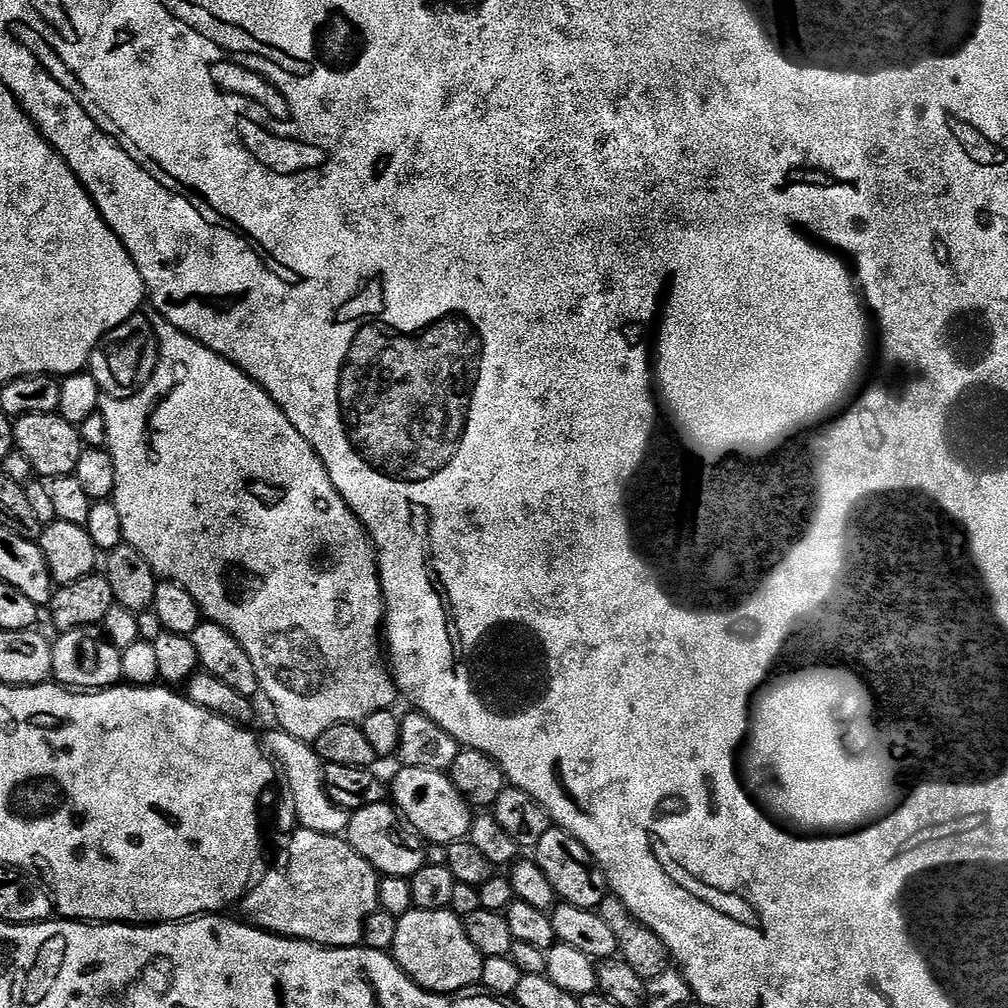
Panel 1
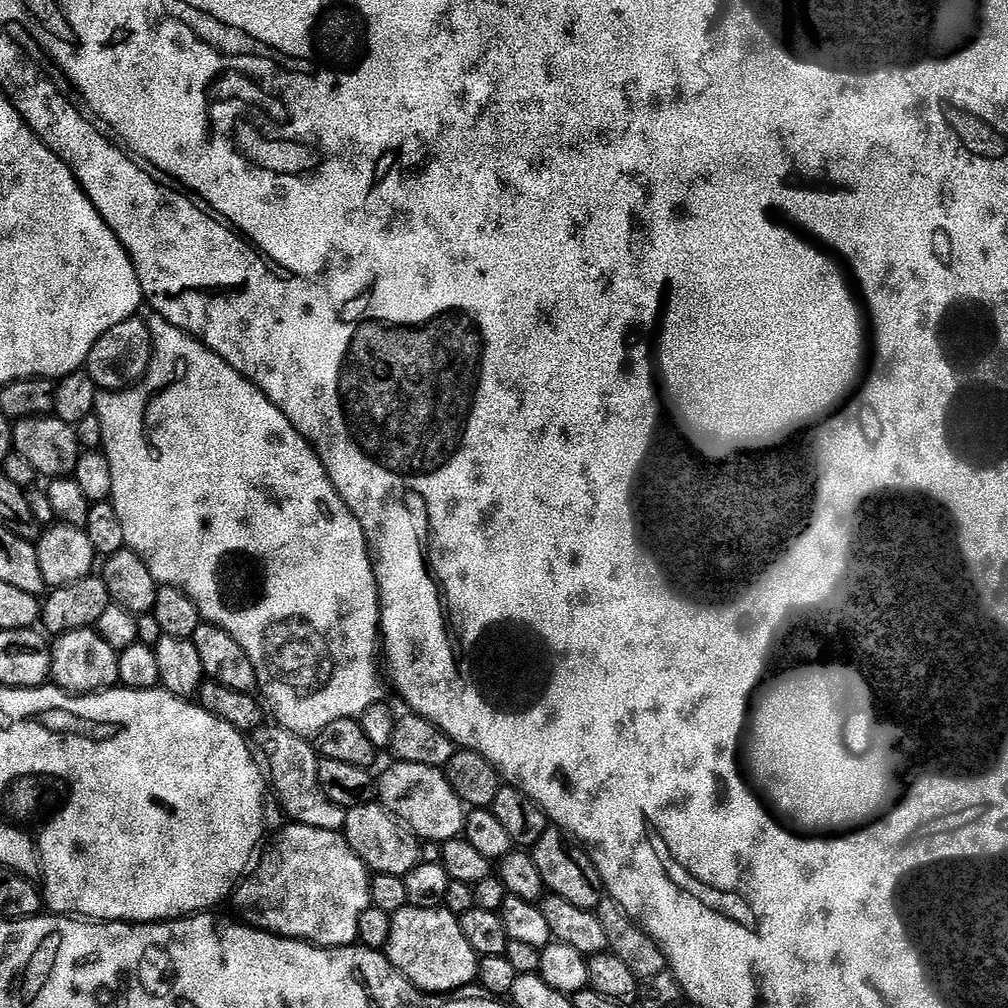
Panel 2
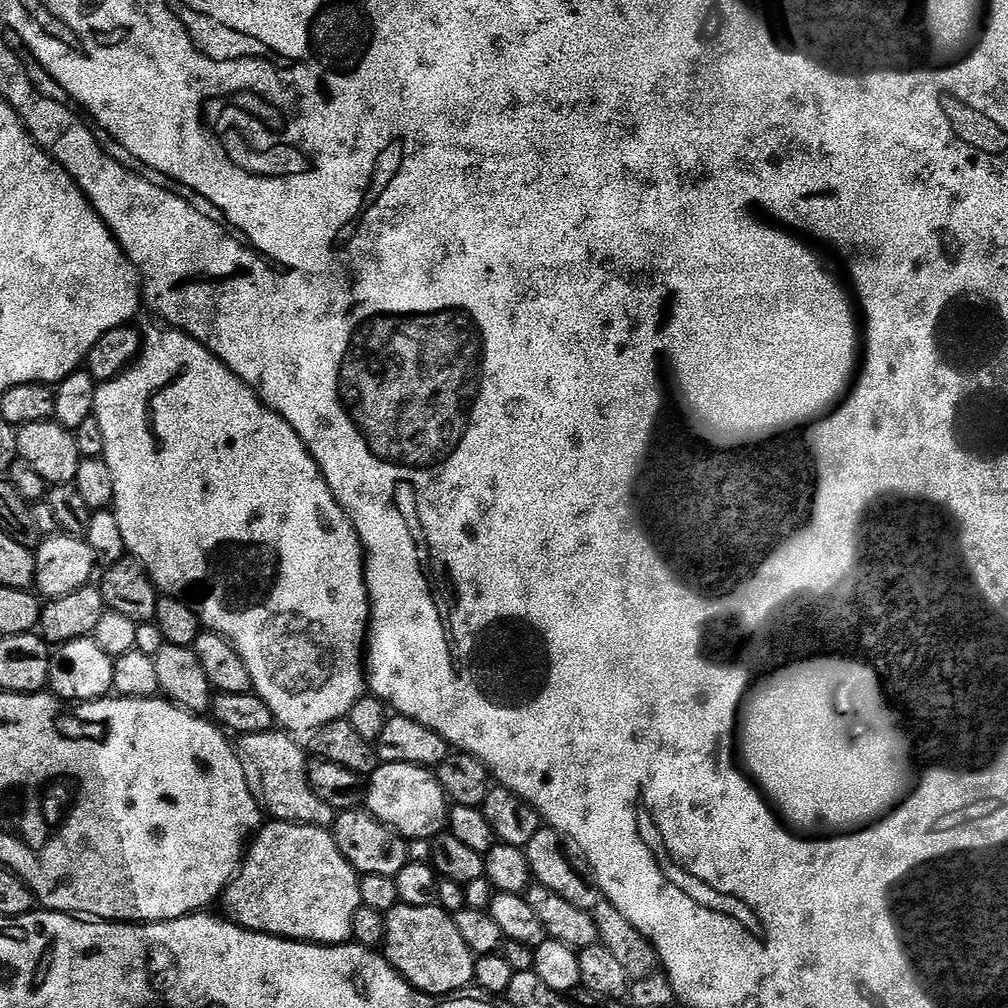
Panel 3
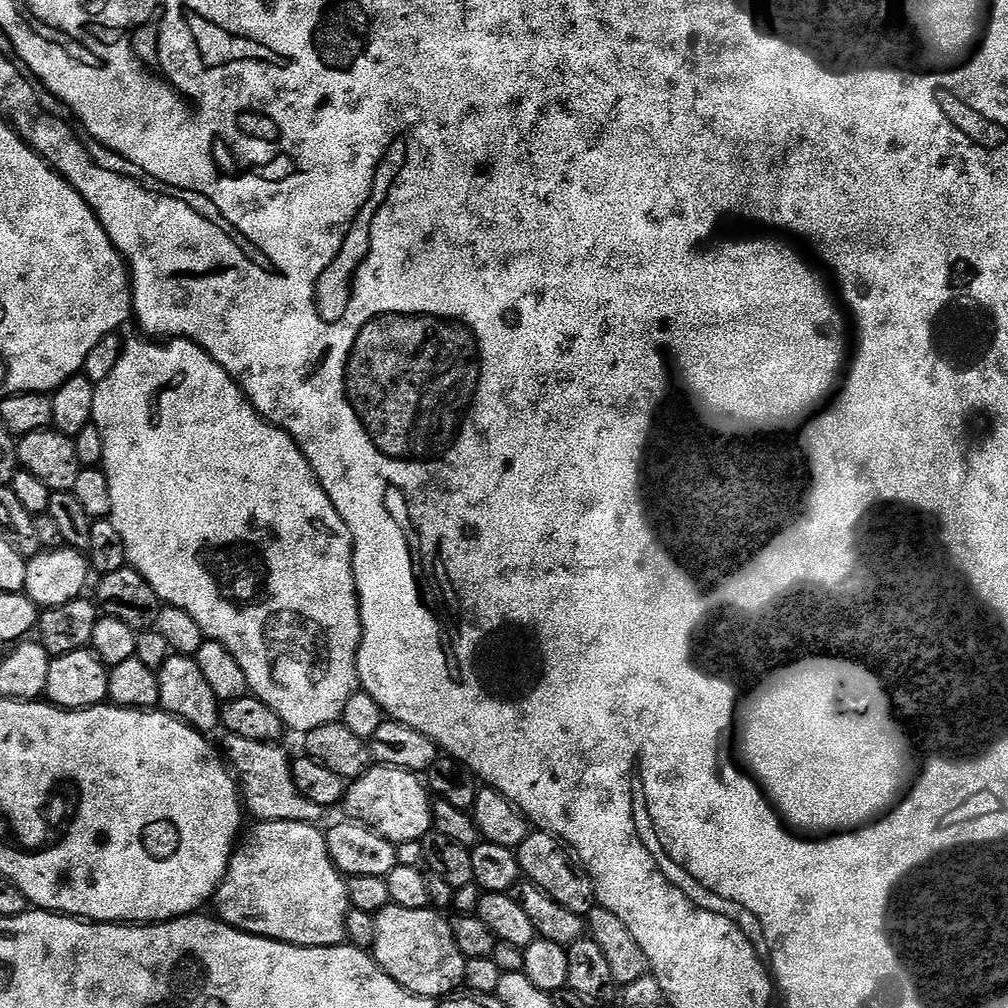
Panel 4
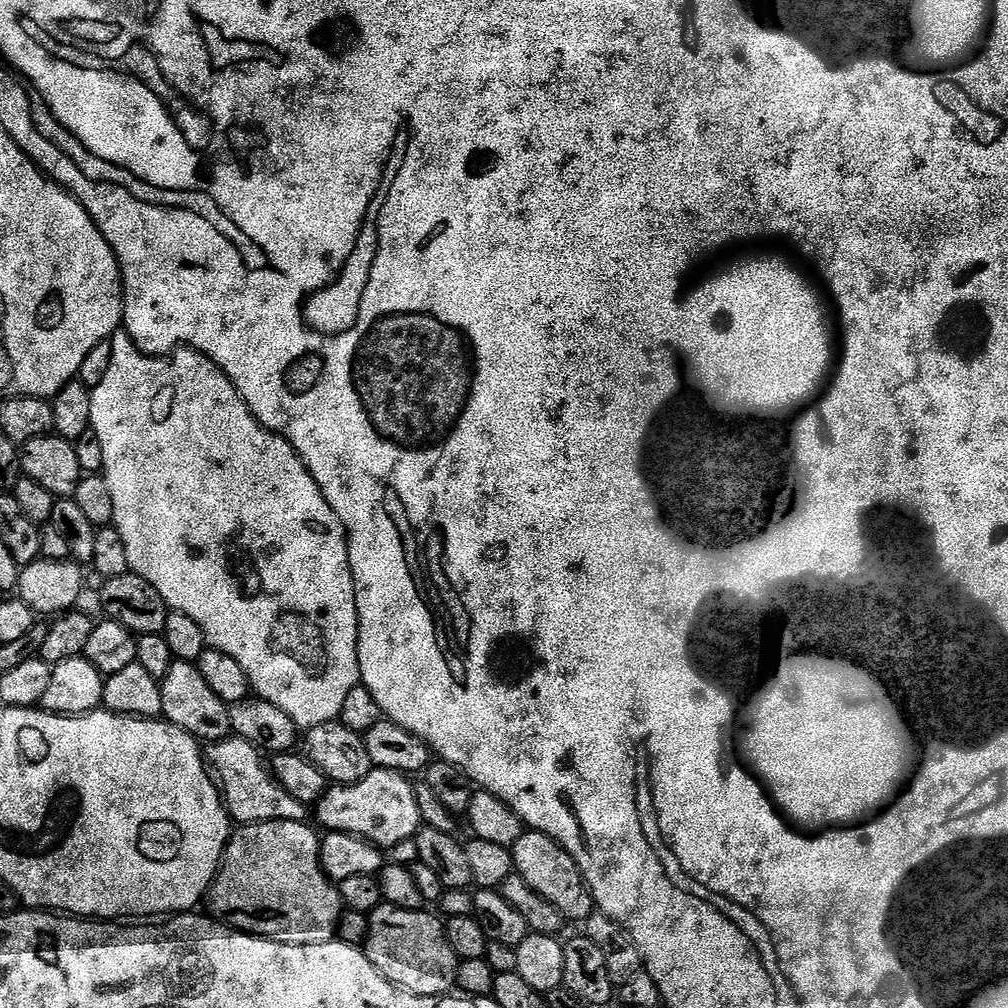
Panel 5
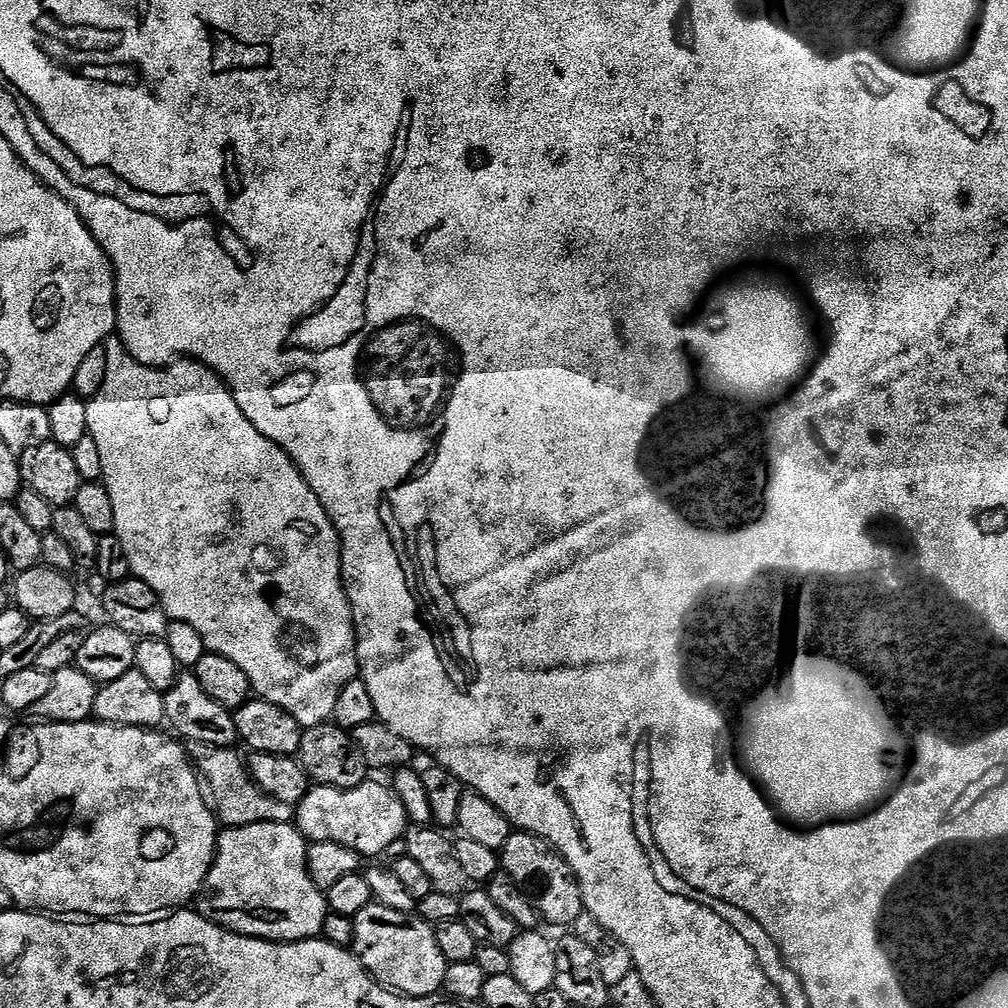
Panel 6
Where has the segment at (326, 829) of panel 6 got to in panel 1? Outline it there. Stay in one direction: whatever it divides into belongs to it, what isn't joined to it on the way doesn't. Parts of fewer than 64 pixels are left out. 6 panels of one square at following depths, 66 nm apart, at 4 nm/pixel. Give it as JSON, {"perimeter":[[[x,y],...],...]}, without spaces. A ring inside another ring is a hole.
{"perimeter":[[[401,767],[400,773],[390,780],[390,800],[396,809],[415,826],[428,844],[449,845],[463,840],[472,825],[473,809],[464,795],[454,786],[448,772],[425,768]]]}

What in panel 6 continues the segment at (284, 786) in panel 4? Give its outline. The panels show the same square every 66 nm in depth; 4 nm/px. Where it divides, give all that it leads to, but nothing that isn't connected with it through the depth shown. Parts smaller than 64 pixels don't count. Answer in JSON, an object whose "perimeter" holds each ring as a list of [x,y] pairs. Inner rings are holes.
{"perimeter":[[[190,740],[187,741],[186,751],[189,760],[192,761],[192,767],[196,769],[196,776],[200,779],[202,798],[224,828],[250,826],[262,822],[293,823],[293,805],[278,802],[273,796],[260,789],[248,772],[245,757],[243,755],[240,757],[235,747],[210,746],[206,742]]]}

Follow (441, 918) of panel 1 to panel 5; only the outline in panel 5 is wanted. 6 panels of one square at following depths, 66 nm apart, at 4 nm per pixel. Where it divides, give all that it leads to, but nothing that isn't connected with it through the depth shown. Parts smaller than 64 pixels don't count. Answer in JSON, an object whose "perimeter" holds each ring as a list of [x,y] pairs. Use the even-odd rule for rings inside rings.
{"perimeter":[[[383,902],[373,912],[368,913],[368,936],[364,939],[362,951],[395,988],[400,988],[403,992],[409,992],[415,996],[433,998],[443,998],[456,988],[458,961],[444,933],[445,921],[439,915],[436,916],[431,916],[428,910],[411,912]]]}

